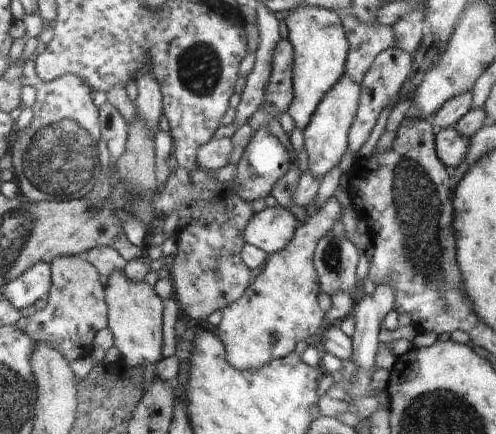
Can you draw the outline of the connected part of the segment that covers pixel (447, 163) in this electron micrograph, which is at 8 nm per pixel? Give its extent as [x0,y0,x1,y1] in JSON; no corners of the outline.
[435,127,469,168]

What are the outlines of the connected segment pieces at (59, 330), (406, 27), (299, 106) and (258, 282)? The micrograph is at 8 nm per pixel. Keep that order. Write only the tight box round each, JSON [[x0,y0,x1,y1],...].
[[18,256,108,363],[392,12,426,55],[284,7,349,129],[211,196,342,370]]

